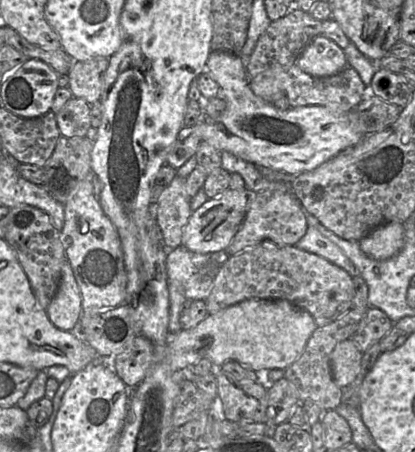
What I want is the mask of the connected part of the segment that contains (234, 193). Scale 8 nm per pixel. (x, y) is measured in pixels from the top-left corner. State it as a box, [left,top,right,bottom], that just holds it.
[182,189,251,254]

